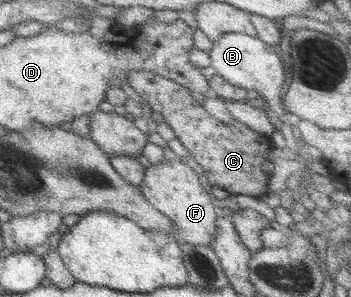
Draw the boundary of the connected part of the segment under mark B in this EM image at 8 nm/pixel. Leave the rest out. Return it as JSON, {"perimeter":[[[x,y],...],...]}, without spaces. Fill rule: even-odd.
{"perimeter":[[[225,33],[212,42],[212,48],[208,51],[210,67],[215,69],[217,75],[232,86],[240,87],[247,91],[255,91],[269,102],[271,109],[281,119],[281,123],[292,122],[293,119],[284,110],[282,86],[285,80],[285,68],[279,44],[268,45],[254,35],[243,33]]]}

